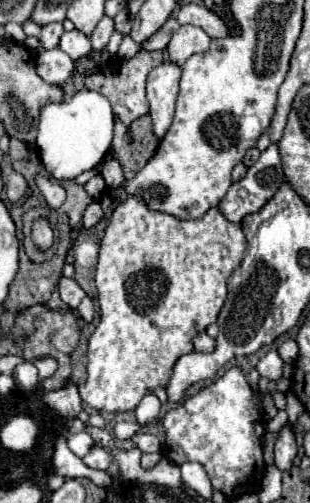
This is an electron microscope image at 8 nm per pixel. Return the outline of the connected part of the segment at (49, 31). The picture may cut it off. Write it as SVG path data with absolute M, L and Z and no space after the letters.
M47 24L43 26L43 48L57 48L59 46L59 38L63 34L63 24Z

